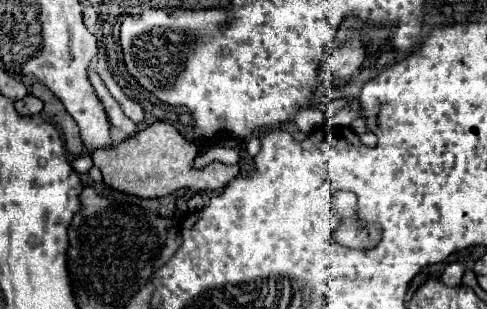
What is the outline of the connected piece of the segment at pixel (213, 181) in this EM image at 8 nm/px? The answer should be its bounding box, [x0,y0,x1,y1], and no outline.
[92,122,238,198]

